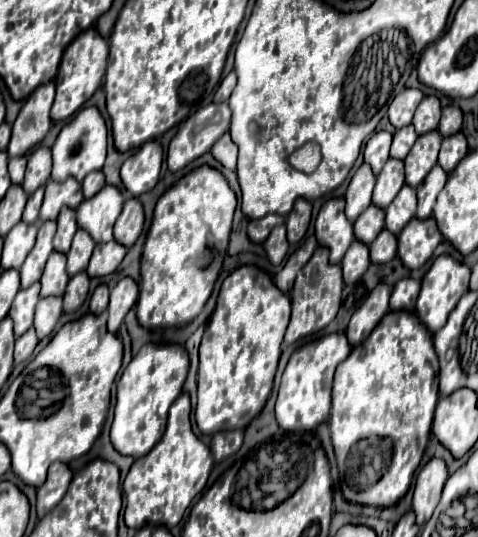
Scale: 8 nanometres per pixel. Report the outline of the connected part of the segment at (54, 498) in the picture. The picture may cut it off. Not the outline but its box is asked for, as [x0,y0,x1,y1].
[36,462,72,518]

